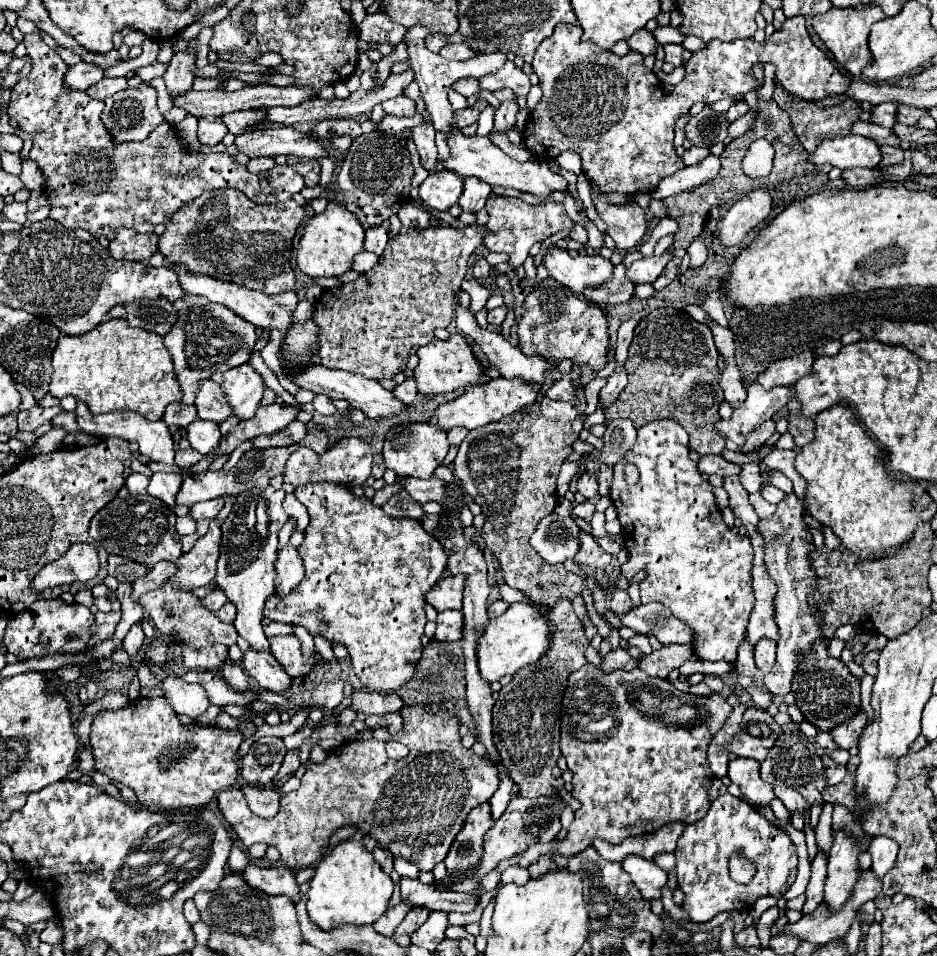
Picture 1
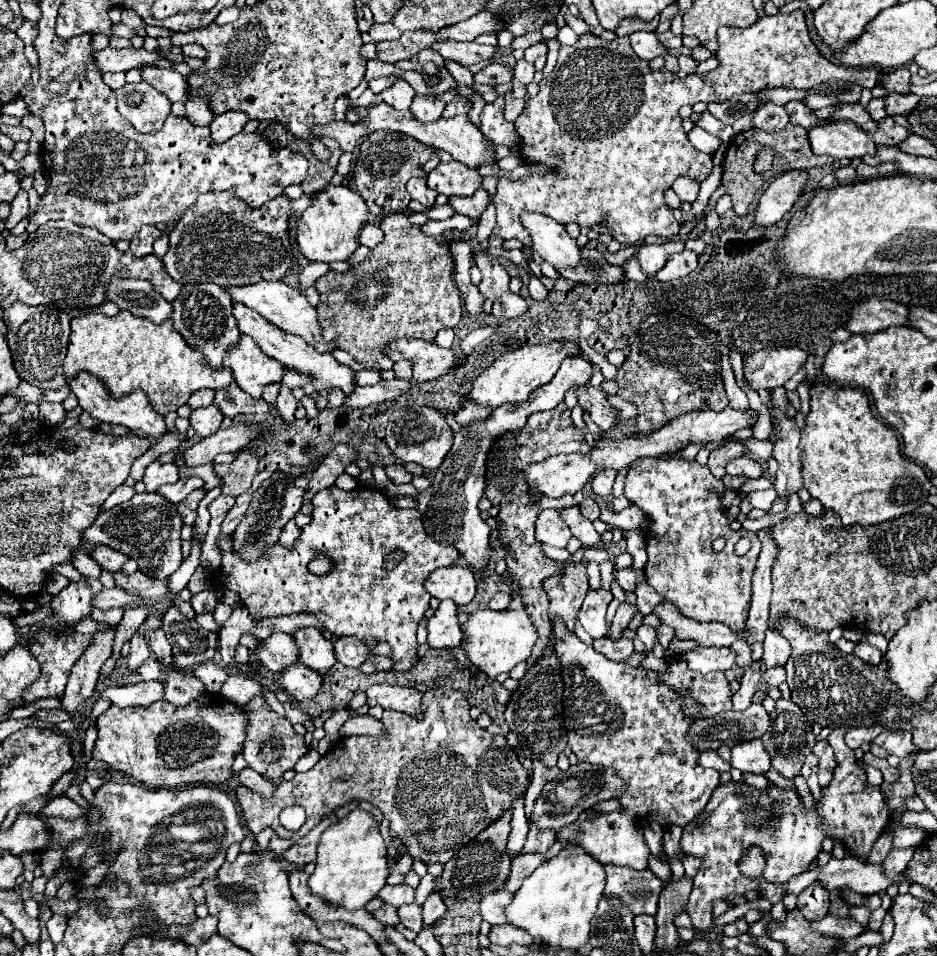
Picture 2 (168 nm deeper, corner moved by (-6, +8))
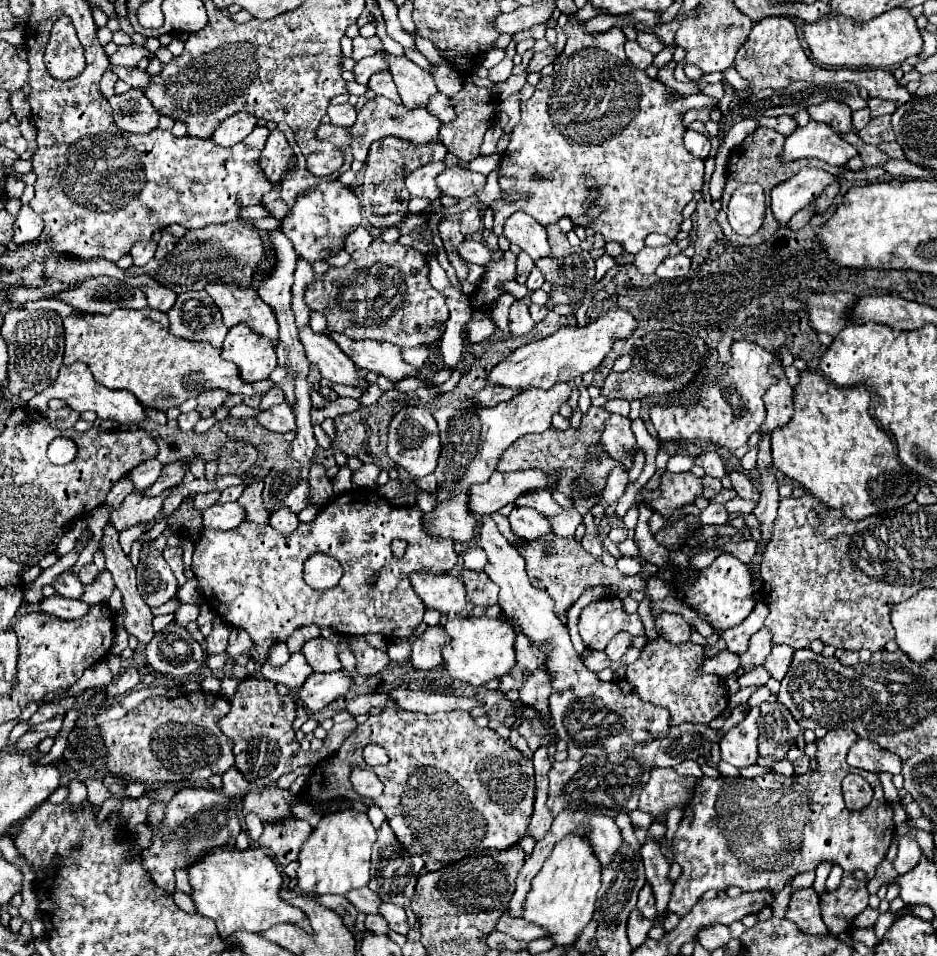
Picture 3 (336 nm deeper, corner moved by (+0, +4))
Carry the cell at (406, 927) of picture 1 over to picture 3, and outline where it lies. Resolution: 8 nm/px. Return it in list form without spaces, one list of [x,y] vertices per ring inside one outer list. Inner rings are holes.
[[[381,904],[381,910],[379,910],[381,916],[385,916],[387,924],[391,930],[395,930],[397,934],[407,934],[409,932],[409,926],[407,926],[407,916],[405,916],[405,910],[395,906],[395,904]]]

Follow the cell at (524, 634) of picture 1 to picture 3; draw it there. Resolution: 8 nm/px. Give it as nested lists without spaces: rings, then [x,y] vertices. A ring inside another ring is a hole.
[[[453,616],[447,620],[443,628],[449,634],[451,642],[443,646],[441,656],[451,678],[467,682],[471,686],[483,686],[485,682],[507,674],[509,668],[515,664],[515,650],[513,650],[515,632],[501,618]]]

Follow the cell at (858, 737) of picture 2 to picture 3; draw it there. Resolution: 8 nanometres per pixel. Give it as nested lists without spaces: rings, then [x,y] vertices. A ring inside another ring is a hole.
[[[857,740],[847,754],[847,762],[853,768],[863,768],[873,774],[889,772],[895,776],[901,772],[901,758],[891,752],[881,752],[881,748],[869,740]]]

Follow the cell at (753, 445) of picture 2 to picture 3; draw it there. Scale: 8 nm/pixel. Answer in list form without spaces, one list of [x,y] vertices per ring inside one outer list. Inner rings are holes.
[[[671,456],[667,462],[669,472],[687,472],[693,466],[693,456]]]

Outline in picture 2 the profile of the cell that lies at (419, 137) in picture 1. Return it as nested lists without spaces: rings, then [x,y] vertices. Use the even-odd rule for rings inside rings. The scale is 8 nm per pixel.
[[[417,94],[413,104],[411,104],[413,116],[417,116],[423,122],[439,120],[441,114],[443,114],[443,108],[445,108],[445,104],[433,100],[433,96],[423,96],[423,94]]]

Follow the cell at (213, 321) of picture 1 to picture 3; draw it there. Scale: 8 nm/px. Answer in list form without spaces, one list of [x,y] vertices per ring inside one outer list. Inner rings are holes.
[[[203,290],[179,294],[175,306],[167,312],[167,316],[169,316],[171,332],[175,336],[181,336],[187,340],[197,340],[197,342],[209,342],[217,348],[221,348],[221,344],[229,332],[221,320],[219,308],[213,304],[213,300]],[[191,300],[193,302],[201,300],[201,306],[197,304],[193,308],[189,308]],[[189,312],[191,312],[191,318],[189,318]]]

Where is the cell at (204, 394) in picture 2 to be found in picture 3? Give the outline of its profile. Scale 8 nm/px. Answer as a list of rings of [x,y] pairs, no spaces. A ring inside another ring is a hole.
[[[213,390],[213,392],[203,392],[201,396],[197,396],[197,402],[199,402],[199,406],[207,406],[211,410],[217,410],[219,406],[223,406],[227,402],[227,398],[229,398],[227,392]]]

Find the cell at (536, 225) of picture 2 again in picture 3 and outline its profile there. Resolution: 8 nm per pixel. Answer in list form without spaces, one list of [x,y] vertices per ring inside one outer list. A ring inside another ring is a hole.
[[[525,212],[511,214],[503,224],[503,234],[511,244],[517,244],[521,250],[525,250],[533,260],[549,256],[545,228]]]

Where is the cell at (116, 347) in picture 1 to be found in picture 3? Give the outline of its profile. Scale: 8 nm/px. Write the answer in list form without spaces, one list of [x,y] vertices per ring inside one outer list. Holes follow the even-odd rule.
[[[115,310],[109,316],[75,312],[63,320],[65,326],[65,364],[77,360],[85,362],[95,380],[113,390],[129,390],[147,408],[167,412],[181,406],[189,398],[197,398],[201,392],[223,388],[231,394],[265,396],[275,384],[273,380],[261,380],[257,384],[245,384],[233,362],[221,358],[221,348],[205,342],[191,342],[177,338],[169,332],[167,314],[145,310]]]

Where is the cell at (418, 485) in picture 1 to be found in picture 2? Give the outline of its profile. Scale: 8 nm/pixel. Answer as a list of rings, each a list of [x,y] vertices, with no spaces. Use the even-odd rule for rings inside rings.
[[[393,464],[393,466],[387,466],[387,476],[393,480],[393,484],[407,484],[413,480],[413,474],[405,470],[403,464]]]

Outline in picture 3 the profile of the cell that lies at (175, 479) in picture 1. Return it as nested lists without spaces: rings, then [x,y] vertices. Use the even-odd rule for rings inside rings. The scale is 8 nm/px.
[[[153,458],[153,460],[145,460],[137,468],[133,468],[129,472],[129,478],[133,480],[133,486],[137,490],[145,490],[159,478],[159,474],[161,474],[161,464],[159,464],[159,460]]]

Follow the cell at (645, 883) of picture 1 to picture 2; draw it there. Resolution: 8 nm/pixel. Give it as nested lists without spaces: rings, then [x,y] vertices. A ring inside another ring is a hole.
[[[621,812],[611,814],[599,814],[597,820],[591,816],[591,820],[585,820],[583,824],[571,824],[573,830],[579,830],[579,838],[575,840],[585,852],[589,852],[595,860],[601,864],[615,864],[615,866],[627,866],[633,870],[647,870],[649,868],[649,846],[643,838],[643,828],[639,822],[631,816],[623,816]]]

